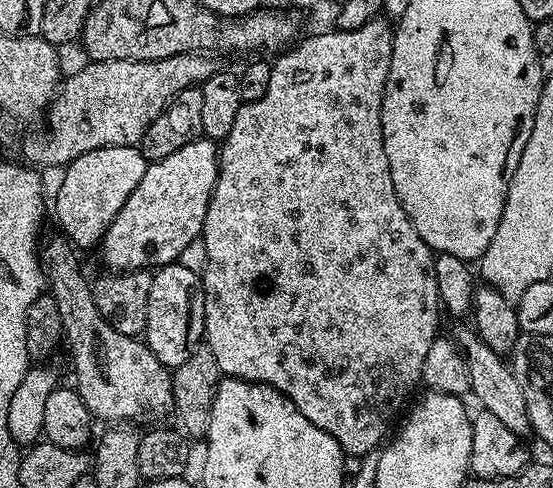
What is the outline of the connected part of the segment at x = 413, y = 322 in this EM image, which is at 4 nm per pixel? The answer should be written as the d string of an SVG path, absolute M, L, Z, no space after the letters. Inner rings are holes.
M380 17L370 19L361 25L361 29L330 30L311 35L308 39L300 38L276 58L279 60L271 63L265 94L257 101L243 104L237 113L237 121L233 121L233 129L229 129L219 147L219 172L201 236L205 241L207 258L207 267L201 272L205 293L203 333L205 344L213 351L214 360L224 376L275 387L289 397L289 401L293 401L293 405L297 405L297 409L301 409L317 429L325 429L325 433L341 445L344 453L364 457L372 454L388 438L399 406L406 401L415 382L418 384L422 380L429 345L433 345L440 334L441 304L435 276L436 252L419 236L417 229L413 229L413 221L409 221L405 209L401 209L401 201L397 201L397 189L393 189L393 177L389 173L389 157L385 157L381 101L385 81L389 77L389 61L393 57L395 32L392 24Z

